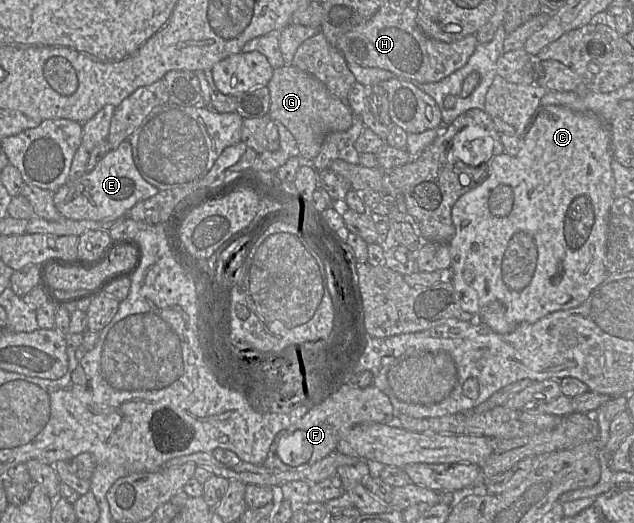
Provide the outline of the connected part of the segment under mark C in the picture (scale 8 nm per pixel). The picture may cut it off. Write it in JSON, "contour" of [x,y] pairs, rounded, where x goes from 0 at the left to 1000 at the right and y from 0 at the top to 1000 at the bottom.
{"contour":[[[852,201],[847,210],[842,214],[838,224],[833,241],[828,252],[819,260],[820,266],[820,287],[814,298],[806,298],[798,291],[792,294],[782,296],[776,302],[776,314],[773,317],[773,333],[771,337],[752,358],[743,361],[741,365],[730,371],[715,392],[713,396],[713,421],[719,438],[719,446],[715,457],[708,465],[710,488],[711,488],[711,518],[716,522],[713,541],[721,558],[729,560],[729,553],[737,547],[744,549],[751,554],[756,572],[756,610],[760,618],[767,620],[773,625],[779,635],[789,639],[800,639],[808,635],[815,623],[823,618],[844,618],[861,602],[883,595],[907,589],[916,583],[931,564],[935,553],[938,553],[956,530],[959,524],[956,509],[954,509],[954,488],[956,488],[956,467],[957,467],[957,440],[959,440],[959,421],[961,421],[961,405],[964,392],[968,382],[968,354],[970,342],[968,333],[964,319],[964,308],[967,304],[965,293],[965,262],[964,249],[957,235],[951,233],[942,220],[934,214],[913,214],[905,212],[897,207],[880,203],[880,201]]]}

